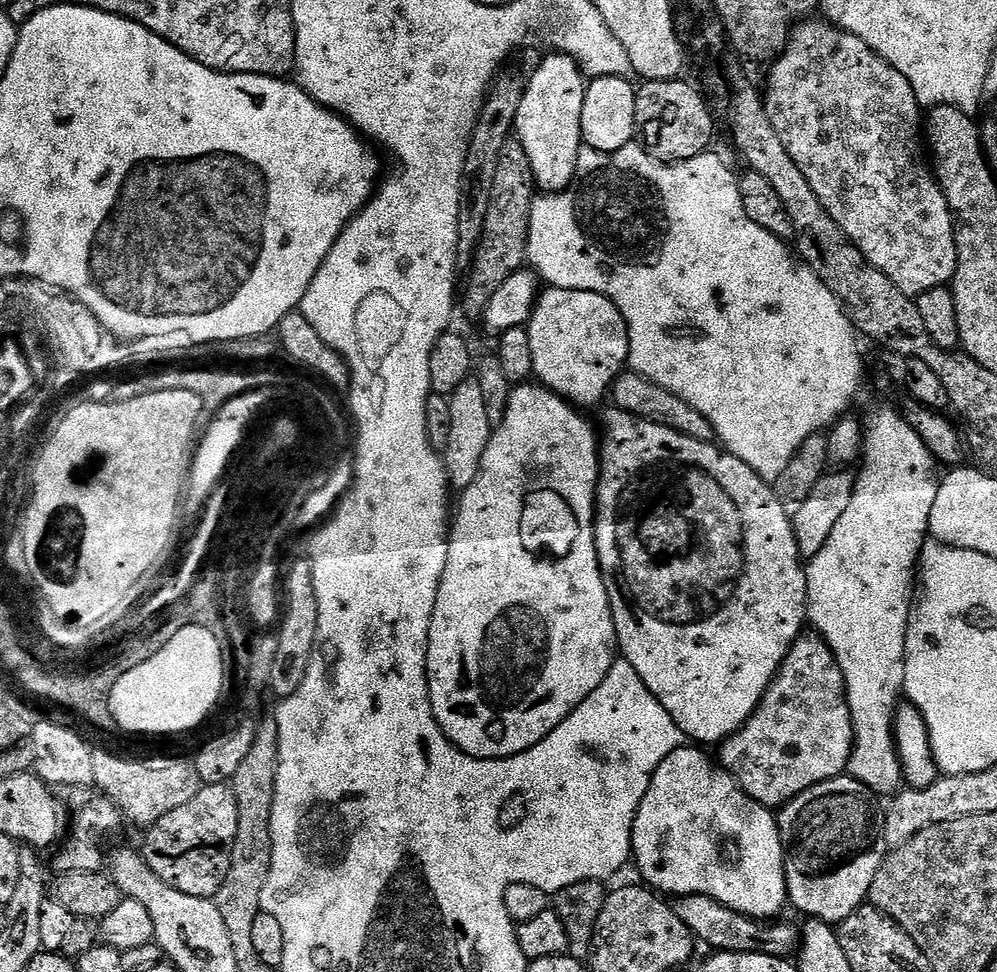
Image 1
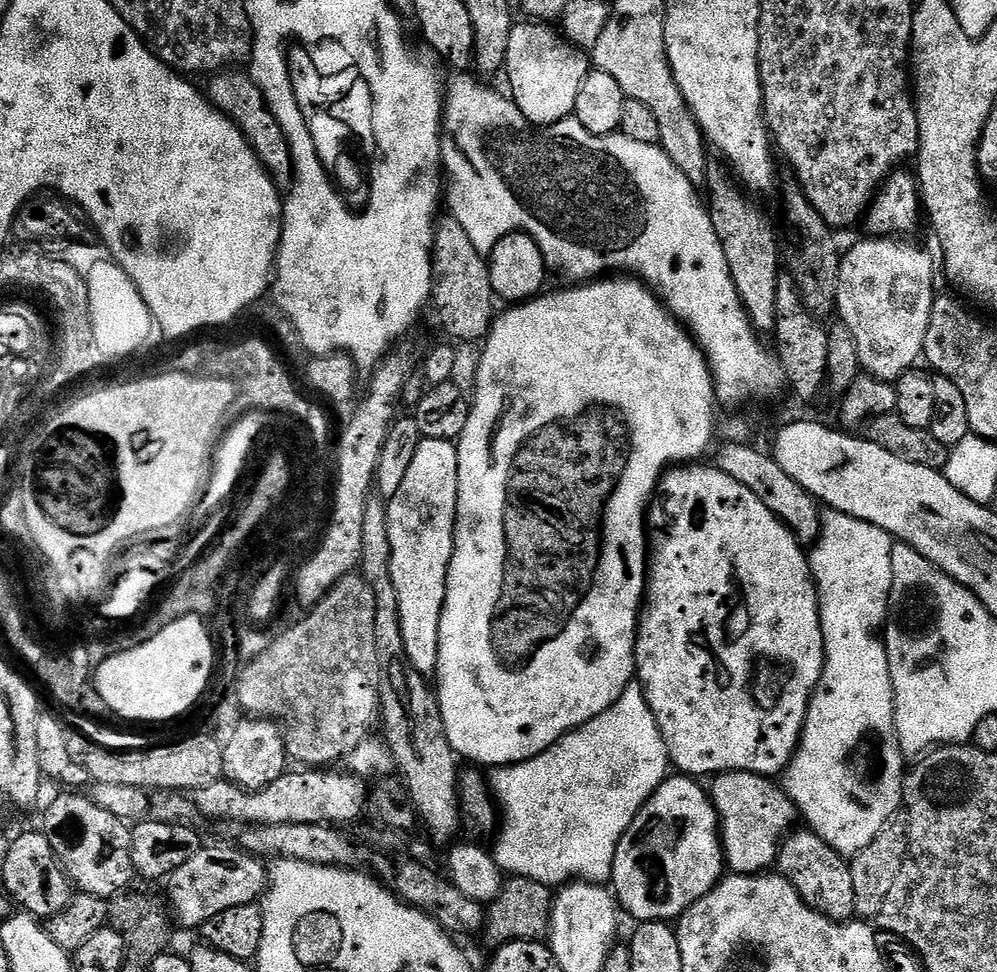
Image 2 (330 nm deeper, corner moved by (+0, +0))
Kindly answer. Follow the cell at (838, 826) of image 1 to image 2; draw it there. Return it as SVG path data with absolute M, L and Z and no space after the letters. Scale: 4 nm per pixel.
M722 772L711 784L710 795L720 820L720 842L727 871L737 876L767 873L775 865L785 835L793 831L792 823L797 823L794 802L775 779L756 772Z

